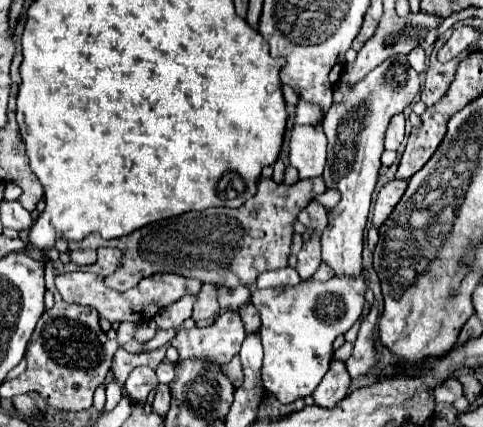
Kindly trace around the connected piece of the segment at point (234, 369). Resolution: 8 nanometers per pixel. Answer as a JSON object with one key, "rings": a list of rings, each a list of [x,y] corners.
{"rings":[[[235,356],[229,364],[225,364],[225,370],[233,378],[233,384],[239,386],[241,384],[241,364],[239,364],[239,356]]]}

